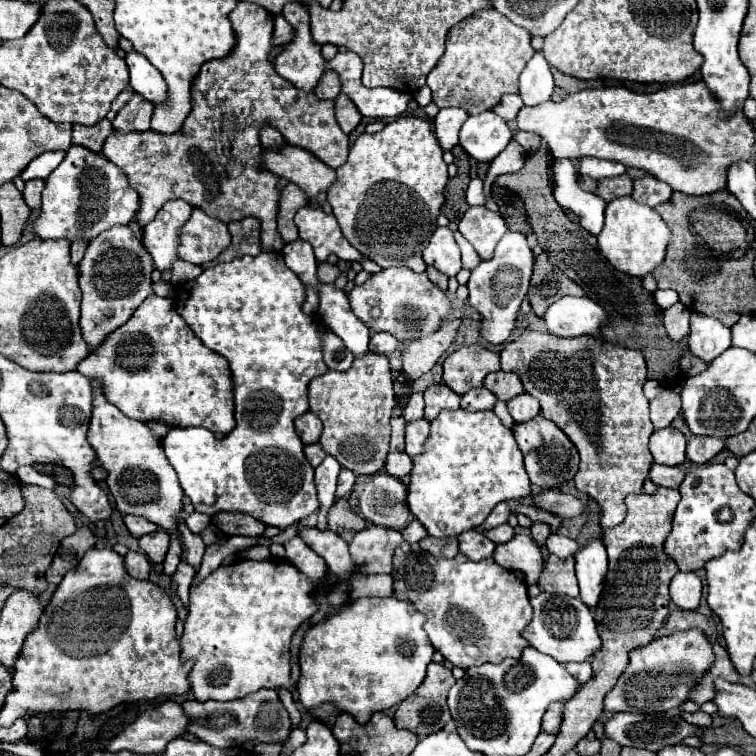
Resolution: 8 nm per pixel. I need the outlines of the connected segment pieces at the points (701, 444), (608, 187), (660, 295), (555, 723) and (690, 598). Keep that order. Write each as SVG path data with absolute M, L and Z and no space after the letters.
M694 435L694 437L690 437L690 441L688 441L686 453L688 453L688 459L690 459L692 463L704 465L704 463L708 463L710 459L714 459L722 449L724 449L724 443L722 443L720 439Z
M628 173L618 175L618 177L610 177L610 179L602 179L598 181L598 195L604 197L604 201L612 201L616 197L622 195L630 195L632 193L632 177Z
M658 289L658 291L654 293L654 299L656 299L658 307L668 309L670 305L674 305L674 303L678 301L678 293L672 291L672 289Z
M552 703L546 713L544 713L544 719L542 719L542 731L546 733L558 733L560 731L560 725L562 725L562 707L564 703Z
M676 573L670 581L670 599L680 609L698 609L702 595L702 581L696 573Z

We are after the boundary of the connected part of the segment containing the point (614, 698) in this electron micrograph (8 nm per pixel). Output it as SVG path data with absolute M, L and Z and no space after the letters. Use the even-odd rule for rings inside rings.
M690 629L684 633L672 633L668 637L658 637L652 643L634 649L630 653L630 665L620 675L614 689L604 697L604 711L606 713L662 713L676 709L680 703L686 701L688 691L694 683L702 677L702 673L714 661L712 643L708 637L698 631Z

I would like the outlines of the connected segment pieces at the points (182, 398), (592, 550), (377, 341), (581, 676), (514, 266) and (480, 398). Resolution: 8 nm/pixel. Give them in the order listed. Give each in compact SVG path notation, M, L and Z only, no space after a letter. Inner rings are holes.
M150 295L144 299L134 315L110 333L76 371L100 381L106 399L126 417L162 421L168 427L206 427L212 433L230 433L236 425L228 361L202 345L164 297Z
M590 537L584 543L584 547L576 551L574 557L576 557L576 577L580 583L580 599L588 607L594 607L602 593L604 577L608 571L606 549L600 539Z
M374 333L370 337L370 351L372 353L384 353L384 355L390 355L396 351L396 337L390 335L390 333Z
M582 661L582 663L566 663L564 665L568 669L568 673L572 673L580 683L588 681L592 677L592 665L590 661Z
M508 231L498 241L494 249L494 257L490 261L482 261L476 269L472 269L472 275L468 279L468 291L470 291L468 301L482 315L482 335L486 341L494 345L508 341L514 329L516 313L530 285L532 265L534 265L534 255L526 243L526 237L522 233Z
M486 387L470 389L462 395L462 407L468 411L480 411L480 409L492 409L496 403L494 393L490 393Z

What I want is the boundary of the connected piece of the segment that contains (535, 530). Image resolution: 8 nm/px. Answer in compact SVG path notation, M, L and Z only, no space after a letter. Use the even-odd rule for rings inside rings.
M532 523L530 531L532 531L532 539L538 545L544 545L546 539L548 539L548 535L550 535L550 525L548 523Z

